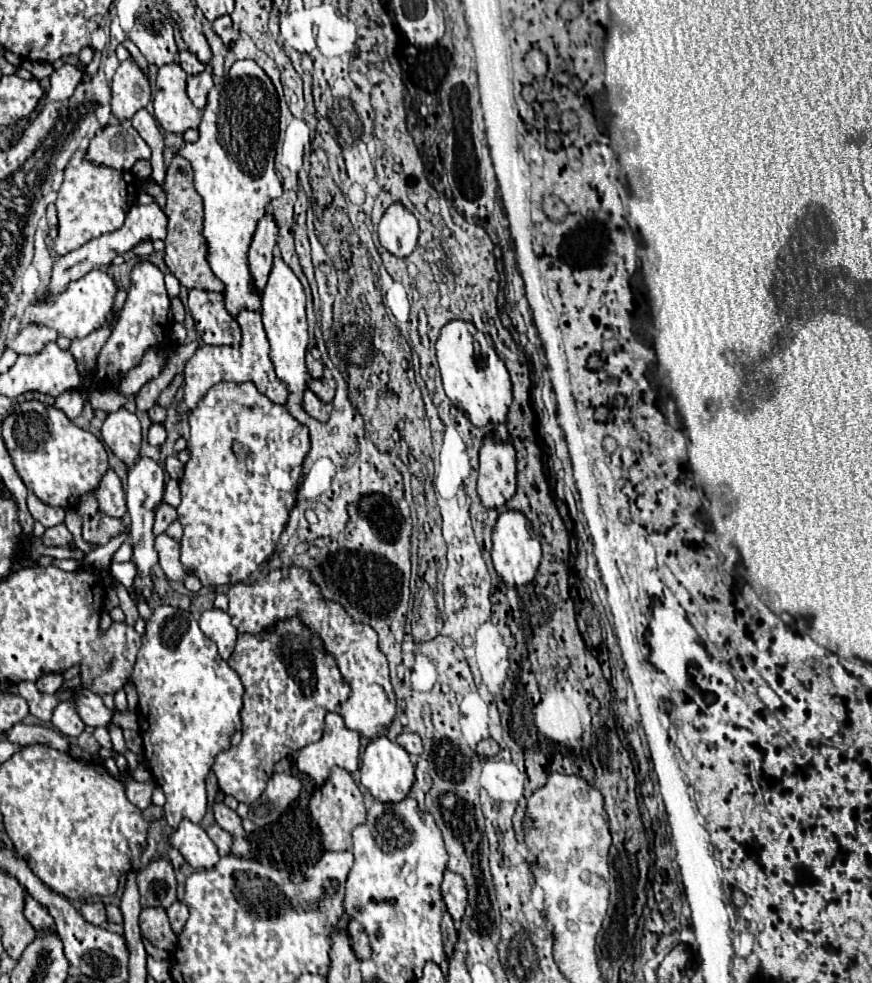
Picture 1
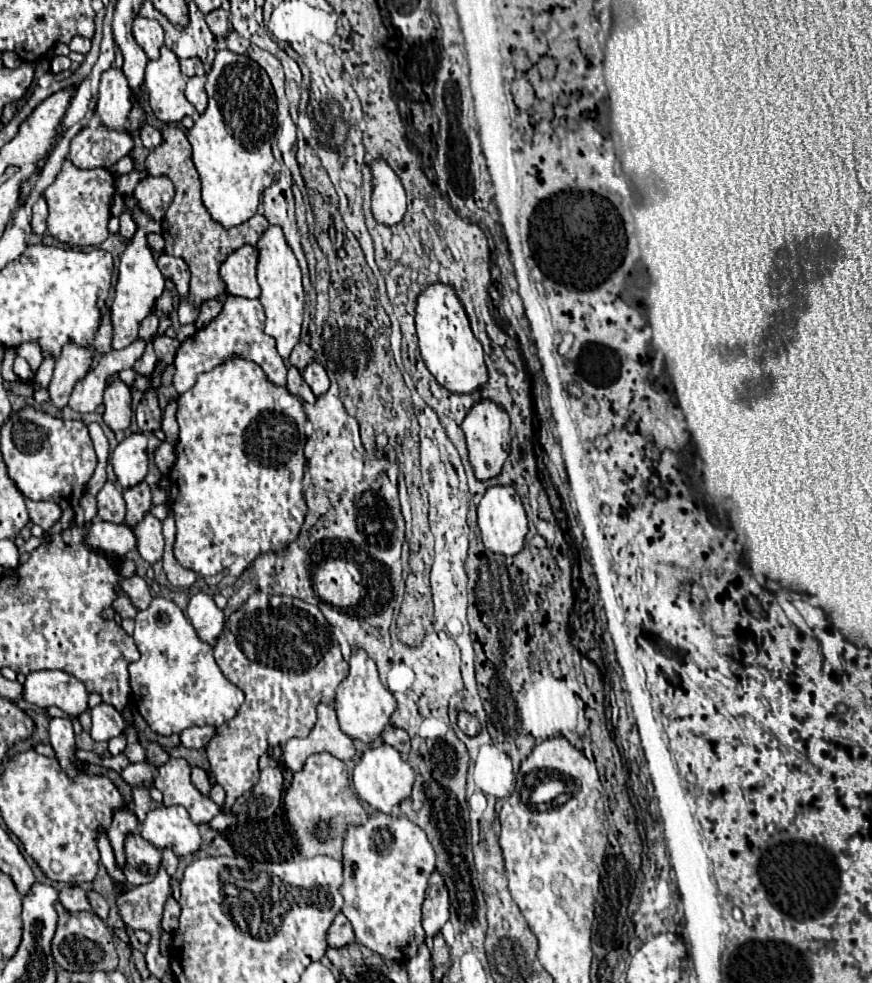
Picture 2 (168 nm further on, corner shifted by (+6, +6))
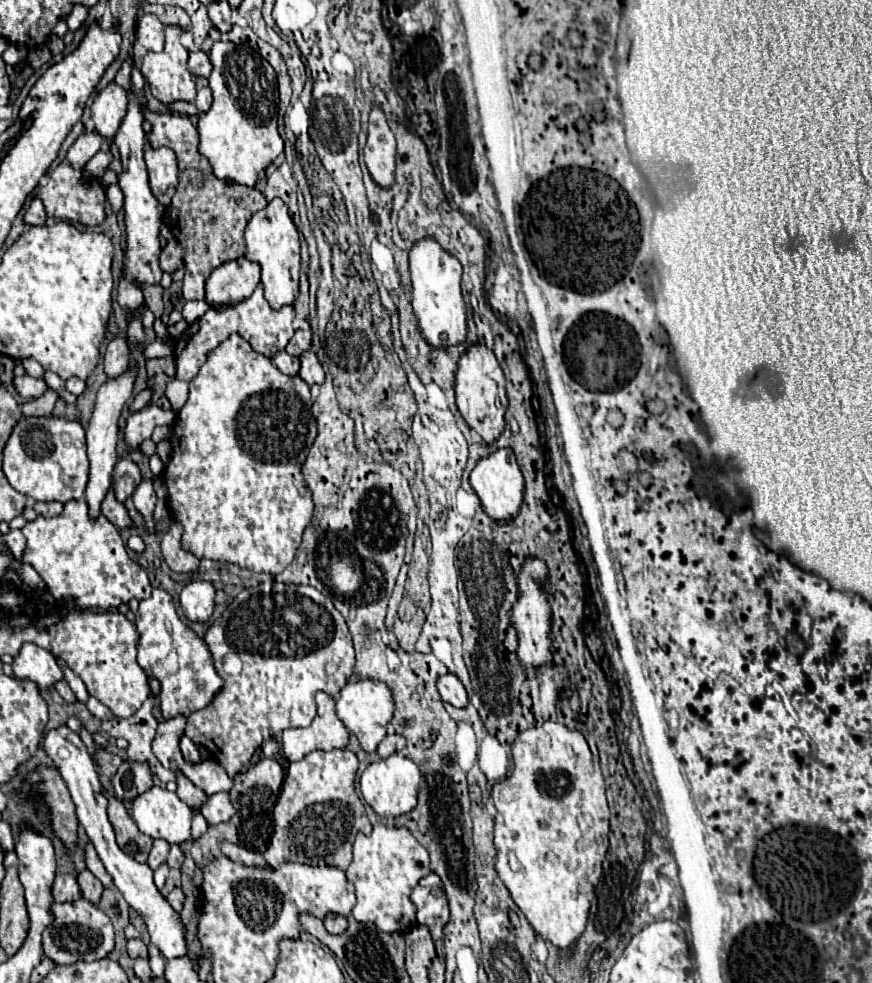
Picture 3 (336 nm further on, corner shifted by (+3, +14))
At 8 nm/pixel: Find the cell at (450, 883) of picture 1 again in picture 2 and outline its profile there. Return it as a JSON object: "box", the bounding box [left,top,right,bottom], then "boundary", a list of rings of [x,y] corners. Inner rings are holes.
{"box":[422,871,450,937],"boundary":[[[434,871],[430,875],[428,889],[426,889],[426,901],[422,905],[424,931],[428,937],[436,935],[442,929],[442,925],[448,921],[448,907],[450,907],[450,899],[448,899],[444,877],[438,871]]]}

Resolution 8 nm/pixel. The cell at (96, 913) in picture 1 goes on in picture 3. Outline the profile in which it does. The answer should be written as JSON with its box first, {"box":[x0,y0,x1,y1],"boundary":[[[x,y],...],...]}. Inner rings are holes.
{"box":[51,873,81,901],"boundary":[[[63,873],[55,875],[51,893],[53,893],[55,901],[75,901],[75,899],[81,897],[77,879],[73,875],[63,875]]]}

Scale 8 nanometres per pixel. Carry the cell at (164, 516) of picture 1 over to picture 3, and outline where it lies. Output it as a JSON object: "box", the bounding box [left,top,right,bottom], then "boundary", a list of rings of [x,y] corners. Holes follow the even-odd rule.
{"box":[113,457,141,503],"boundary":[[[121,457],[113,469],[113,491],[117,501],[123,503],[127,497],[131,497],[139,481],[141,481],[139,467],[129,457]]]}

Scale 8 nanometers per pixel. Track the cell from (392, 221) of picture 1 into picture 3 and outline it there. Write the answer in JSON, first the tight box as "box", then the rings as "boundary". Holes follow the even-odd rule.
{"box":[363,105,395,187],"boundary":[[[373,105],[369,115],[369,135],[363,155],[375,183],[381,187],[391,187],[395,177],[395,137],[379,105]]]}

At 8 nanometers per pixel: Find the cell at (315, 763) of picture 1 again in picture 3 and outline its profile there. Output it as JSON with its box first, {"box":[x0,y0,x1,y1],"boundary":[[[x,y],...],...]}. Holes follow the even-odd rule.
{"box":[283,691,349,761],"boundary":[[[319,691],[317,715],[307,729],[285,729],[283,731],[283,753],[289,761],[301,761],[311,751],[341,749],[349,741],[345,725],[335,715],[335,701]]]}

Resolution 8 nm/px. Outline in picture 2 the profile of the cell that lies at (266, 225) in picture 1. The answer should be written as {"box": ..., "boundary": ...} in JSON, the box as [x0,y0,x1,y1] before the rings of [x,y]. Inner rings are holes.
{"box":[220,245,260,299],"boundary":[[[242,245],[242,249],[236,249],[220,267],[220,277],[226,283],[226,291],[230,295],[246,299],[260,297],[256,265],[258,249],[254,249],[254,245]]]}

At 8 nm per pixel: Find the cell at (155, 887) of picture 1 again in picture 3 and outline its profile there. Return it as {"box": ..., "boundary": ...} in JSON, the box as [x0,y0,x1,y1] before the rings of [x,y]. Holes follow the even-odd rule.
{"box":[109,797,153,863],"boundary":[[[109,797],[109,821],[115,829],[115,837],[117,837],[117,845],[121,847],[123,853],[127,853],[129,857],[137,859],[139,863],[145,863],[147,861],[147,855],[151,851],[151,843],[153,839],[151,837],[145,837],[135,821],[129,817],[129,813],[125,811],[123,803],[117,799],[117,797]]]}

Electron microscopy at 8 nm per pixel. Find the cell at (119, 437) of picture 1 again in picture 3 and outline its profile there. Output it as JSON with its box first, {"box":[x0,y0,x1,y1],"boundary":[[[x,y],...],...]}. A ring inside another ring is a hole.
{"box":[105,337,129,377],"boundary":[[[115,337],[109,341],[107,349],[105,349],[105,373],[107,377],[117,377],[121,373],[125,373],[127,365],[129,365],[129,347],[127,341],[123,337]]]}

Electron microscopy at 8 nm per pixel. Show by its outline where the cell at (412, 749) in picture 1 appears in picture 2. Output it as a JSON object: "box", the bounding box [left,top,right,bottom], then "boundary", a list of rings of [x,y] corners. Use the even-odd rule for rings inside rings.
{"box":[382,727,410,759],"boundary":[[[398,727],[386,729],[386,731],[382,733],[382,741],[388,743],[388,745],[392,745],[394,749],[398,749],[404,759],[408,757],[408,751],[410,751],[410,737],[408,737],[408,733],[406,733],[404,729],[398,729]]]}

